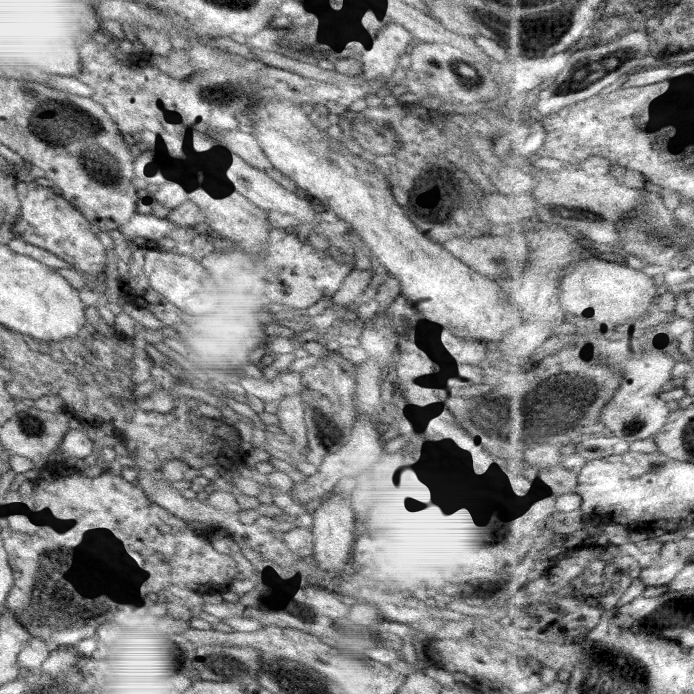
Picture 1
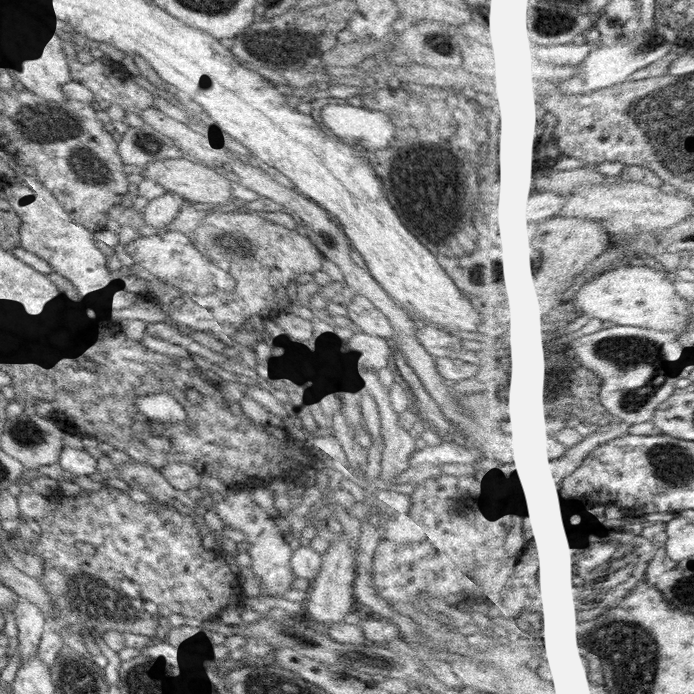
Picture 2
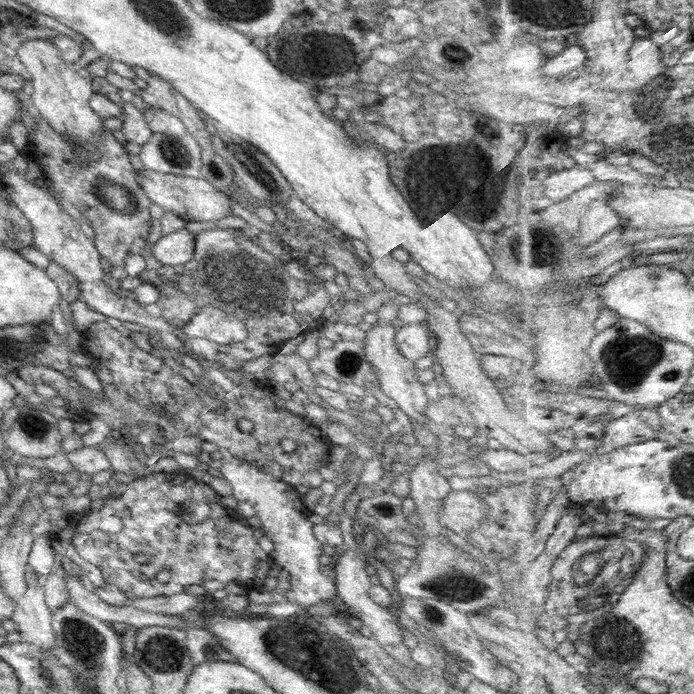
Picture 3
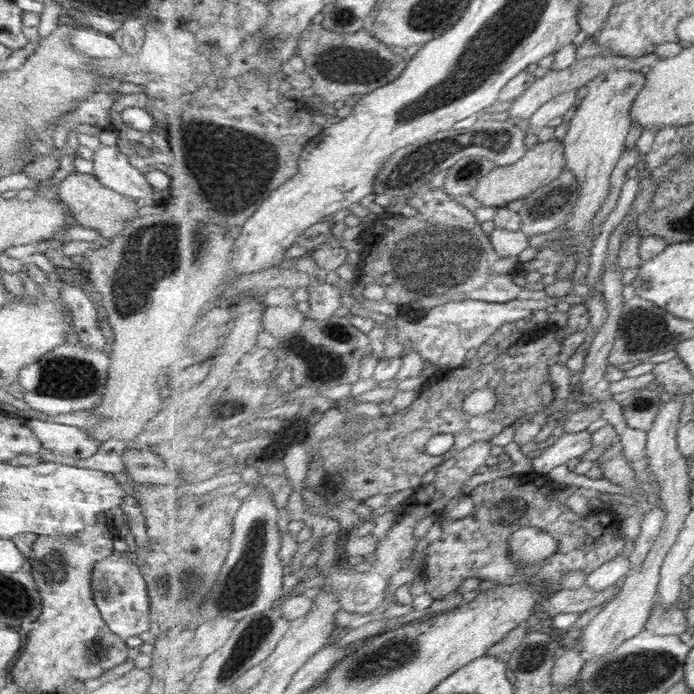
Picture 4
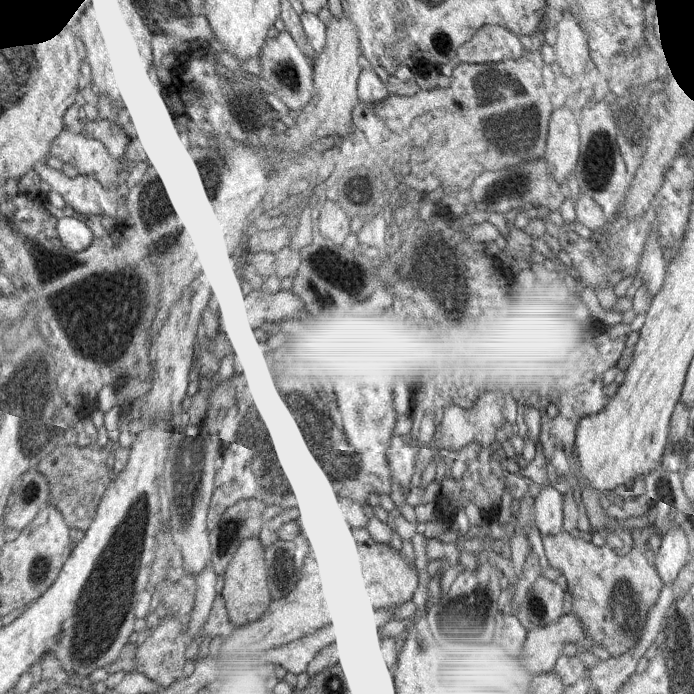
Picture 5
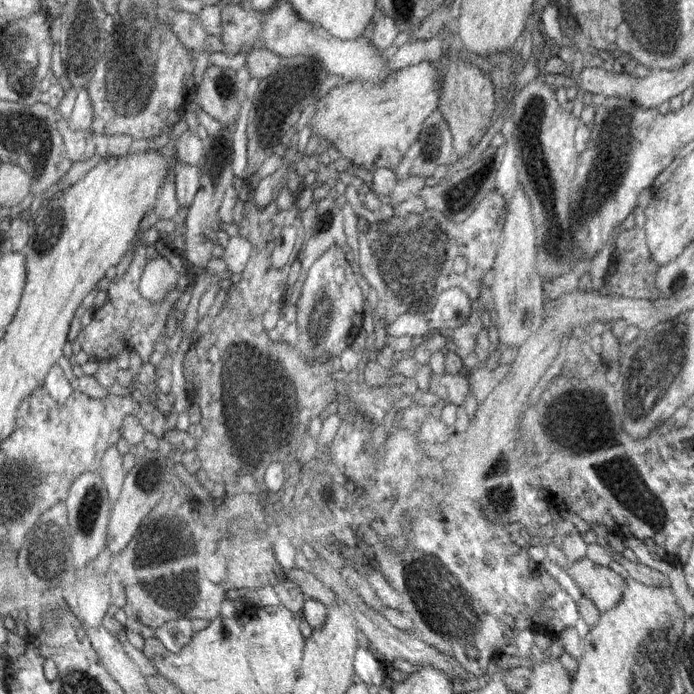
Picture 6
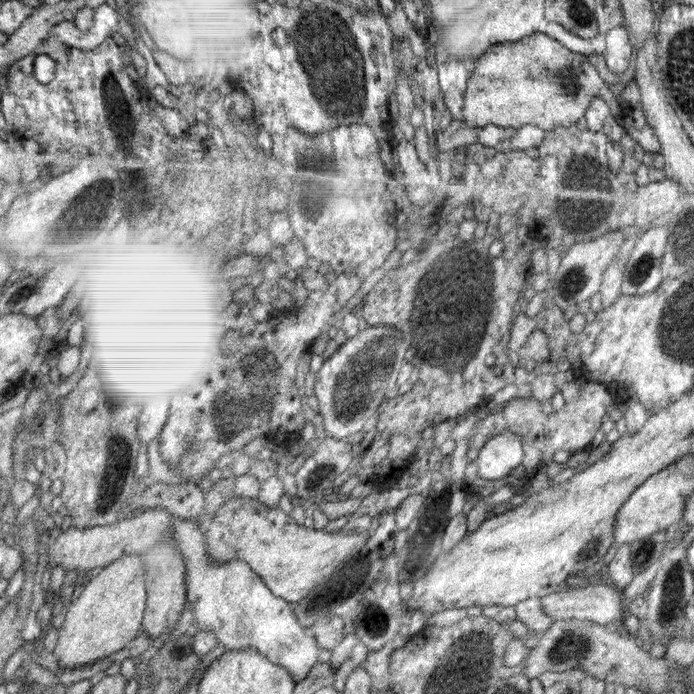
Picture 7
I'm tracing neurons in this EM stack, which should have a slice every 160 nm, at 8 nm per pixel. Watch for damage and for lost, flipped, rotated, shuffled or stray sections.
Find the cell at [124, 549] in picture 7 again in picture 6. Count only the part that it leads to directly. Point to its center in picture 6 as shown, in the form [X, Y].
[357, 58]

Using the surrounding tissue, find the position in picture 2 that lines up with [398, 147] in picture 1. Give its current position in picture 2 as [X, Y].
[375, 141]

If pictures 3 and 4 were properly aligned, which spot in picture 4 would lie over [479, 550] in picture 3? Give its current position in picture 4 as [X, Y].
[215, 564]

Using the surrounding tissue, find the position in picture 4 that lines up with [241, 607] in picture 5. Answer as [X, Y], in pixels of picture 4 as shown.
[553, 155]

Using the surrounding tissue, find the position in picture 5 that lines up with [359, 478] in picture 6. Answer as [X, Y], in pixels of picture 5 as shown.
[318, 199]

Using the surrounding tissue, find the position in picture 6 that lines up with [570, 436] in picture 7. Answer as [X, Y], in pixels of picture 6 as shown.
[107, 333]

